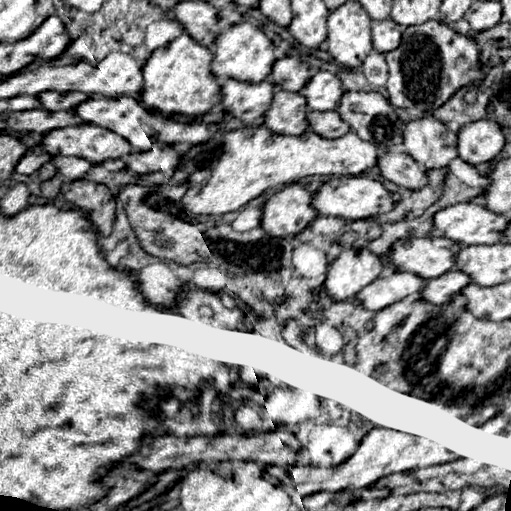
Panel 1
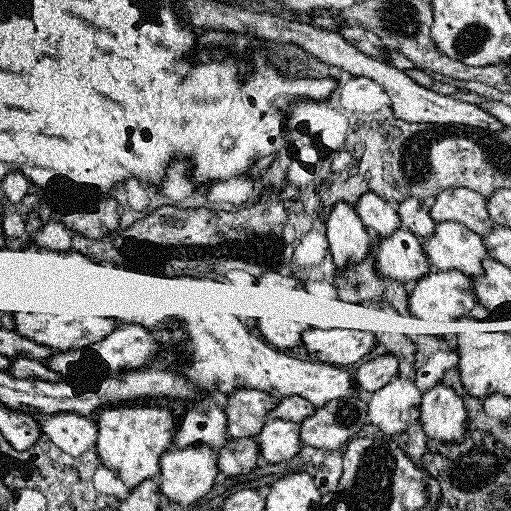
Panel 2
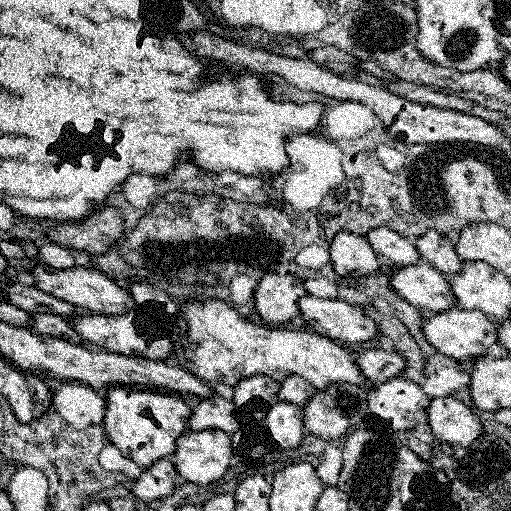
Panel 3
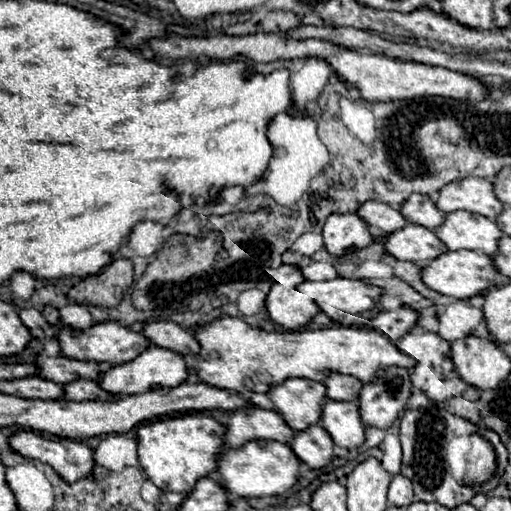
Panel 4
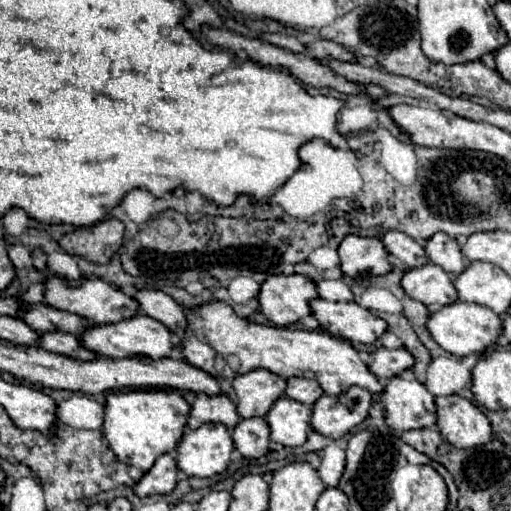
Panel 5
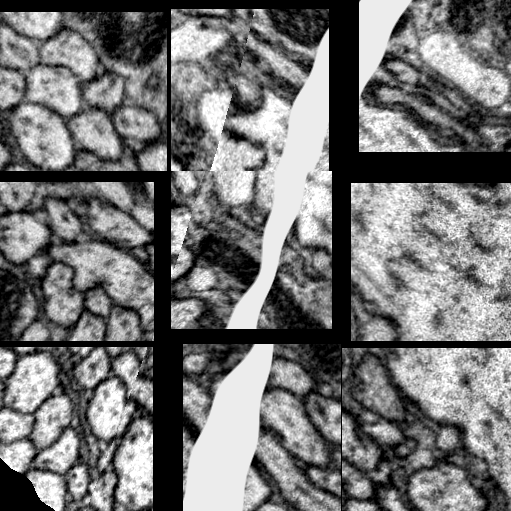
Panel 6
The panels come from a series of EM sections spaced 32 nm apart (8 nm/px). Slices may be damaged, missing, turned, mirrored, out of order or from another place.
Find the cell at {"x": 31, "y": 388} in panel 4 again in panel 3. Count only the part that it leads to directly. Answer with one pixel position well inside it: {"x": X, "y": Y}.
{"x": 1, "y": 311}

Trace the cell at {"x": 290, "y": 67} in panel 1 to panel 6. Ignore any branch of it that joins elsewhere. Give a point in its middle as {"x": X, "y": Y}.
{"x": 96, "y": 365}

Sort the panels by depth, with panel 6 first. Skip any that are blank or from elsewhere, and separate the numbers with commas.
6, 5, 4, 3, 2, 1

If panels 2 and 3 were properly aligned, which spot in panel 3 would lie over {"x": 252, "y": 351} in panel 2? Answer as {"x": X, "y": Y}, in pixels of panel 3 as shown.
{"x": 248, "y": 338}

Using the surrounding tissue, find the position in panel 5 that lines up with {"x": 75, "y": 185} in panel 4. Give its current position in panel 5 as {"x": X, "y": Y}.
{"x": 83, "y": 131}

